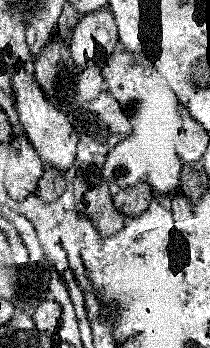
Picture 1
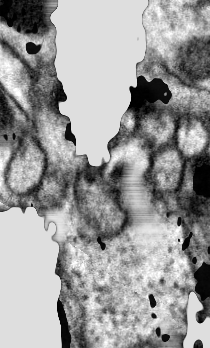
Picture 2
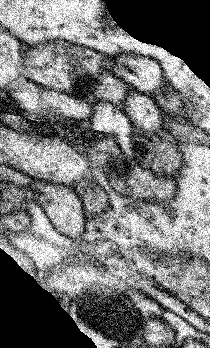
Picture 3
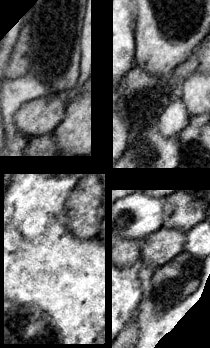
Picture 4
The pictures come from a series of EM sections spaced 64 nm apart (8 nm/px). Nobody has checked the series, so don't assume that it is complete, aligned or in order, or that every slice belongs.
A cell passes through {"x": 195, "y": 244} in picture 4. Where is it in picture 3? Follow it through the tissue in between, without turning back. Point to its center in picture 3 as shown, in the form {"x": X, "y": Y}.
{"x": 143, "y": 73}

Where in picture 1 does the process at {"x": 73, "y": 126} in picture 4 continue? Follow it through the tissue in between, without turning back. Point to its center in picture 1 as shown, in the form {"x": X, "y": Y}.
{"x": 51, "y": 133}

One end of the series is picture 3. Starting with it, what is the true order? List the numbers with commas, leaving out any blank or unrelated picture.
3, 1, 2, 4

